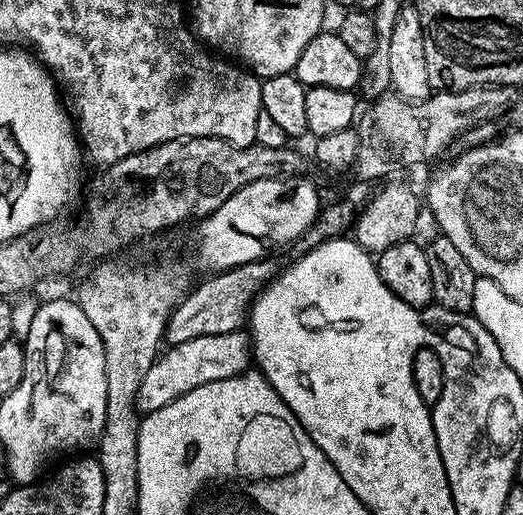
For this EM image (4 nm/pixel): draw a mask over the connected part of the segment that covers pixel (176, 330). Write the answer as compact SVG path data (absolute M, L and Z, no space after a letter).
M271 259L247 261L232 269L224 269L207 278L199 286L188 288L169 315L165 341L168 346L198 339L201 335L225 335L240 332L248 324L252 301L259 296L268 281L274 281L277 268Z

